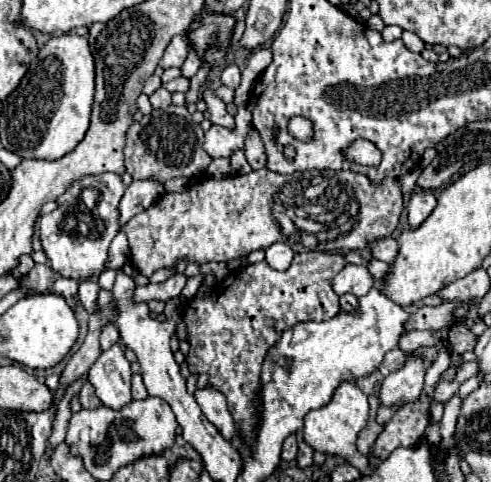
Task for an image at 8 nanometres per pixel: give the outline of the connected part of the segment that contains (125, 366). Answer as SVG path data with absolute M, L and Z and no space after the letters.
M121 343L101 353L89 371L89 383L109 409L121 409L131 403L131 363L125 359Z

